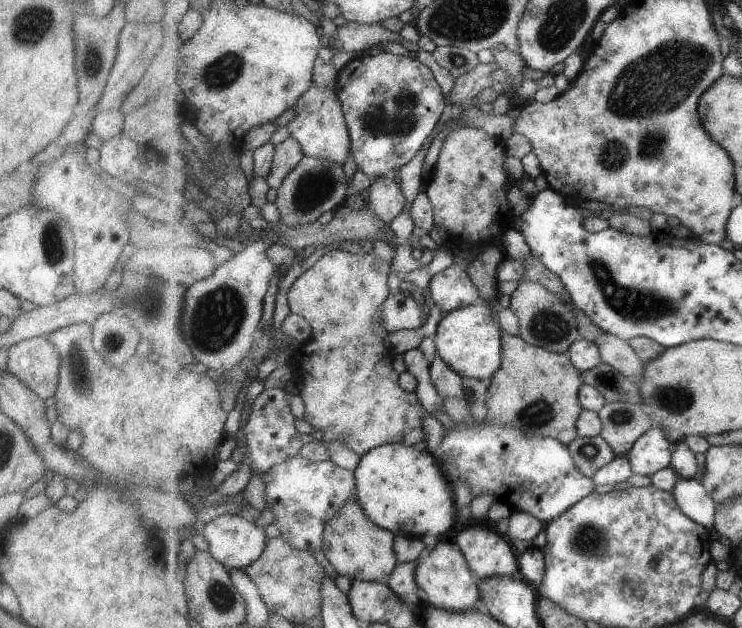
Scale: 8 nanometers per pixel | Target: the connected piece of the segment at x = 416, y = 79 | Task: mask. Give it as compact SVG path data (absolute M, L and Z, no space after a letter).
M382 52L377 56L370 56L362 53L339 71L335 86L350 127L352 156L358 170L371 181L382 175L391 174L401 166L409 164L415 158L415 154L421 150L423 144L431 137L431 132L435 130L435 126L447 108L445 92L443 92L441 84L437 82L433 70L407 55Z

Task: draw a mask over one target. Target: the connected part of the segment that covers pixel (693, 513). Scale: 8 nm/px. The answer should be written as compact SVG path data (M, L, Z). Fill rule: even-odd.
M680 477L677 486L673 488L673 496L675 496L679 508L691 520L705 526L710 531L715 529L717 504L709 496L709 492L702 485L702 482Z

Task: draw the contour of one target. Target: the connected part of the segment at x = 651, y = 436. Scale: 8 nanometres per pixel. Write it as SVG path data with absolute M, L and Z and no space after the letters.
M653 428L635 442L627 457L635 473L649 478L662 468L671 467L673 452L674 445L665 438L663 428Z

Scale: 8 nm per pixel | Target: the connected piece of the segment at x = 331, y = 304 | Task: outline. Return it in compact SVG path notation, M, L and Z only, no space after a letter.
M332 250L327 252L322 258L312 267L303 272L302 276L293 284L290 294L288 295L288 304L291 311L294 314L304 317L313 328L313 337L305 344L300 346L302 351L303 360L301 361L301 369L298 369L297 375L299 376L299 382L302 384L302 398L305 402L306 412L304 413L304 420L311 424L316 430L322 431L322 439L329 444L340 443L347 446L350 450L353 450L359 457L363 458L371 450L378 448L379 446L387 443L398 443L404 446L415 446L418 442L425 439L425 432L421 428L421 420L427 413L419 401L418 395L413 392L407 392L399 386L399 372L393 368L394 355L391 353L388 343L385 344L385 338L389 336L389 332L386 330L386 312L384 311L384 305L390 298L389 285L389 268L391 268L389 262L379 259L374 256L373 253L367 255L351 254L351 252L343 252L343 250Z

